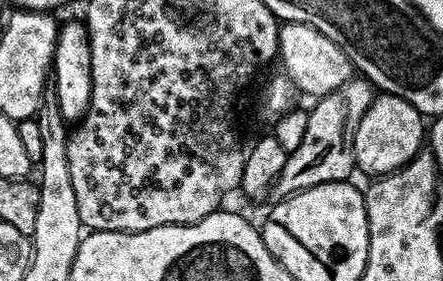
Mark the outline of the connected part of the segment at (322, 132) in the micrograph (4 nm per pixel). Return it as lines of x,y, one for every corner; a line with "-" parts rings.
353,77
341,89
333,89
333,93
314,100
315,108
307,111
305,137
301,137
301,145
290,152
285,161
285,169
275,182
274,194
279,197
296,195
298,191
313,189
322,183
341,183
352,178
351,171
356,170
353,141
357,133
357,125
361,125
361,117
369,109
373,98
373,88
366,79

